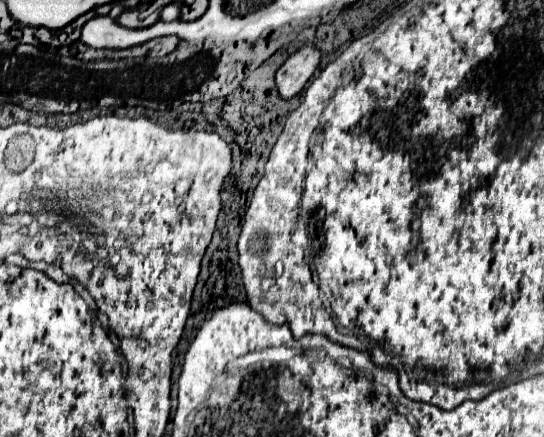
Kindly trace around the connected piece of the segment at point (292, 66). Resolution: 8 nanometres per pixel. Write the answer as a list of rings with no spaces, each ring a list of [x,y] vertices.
[[[304,46],[296,50],[276,72],[276,88],[282,100],[290,100],[302,92],[310,76],[316,72],[320,62],[320,52],[316,48]]]

